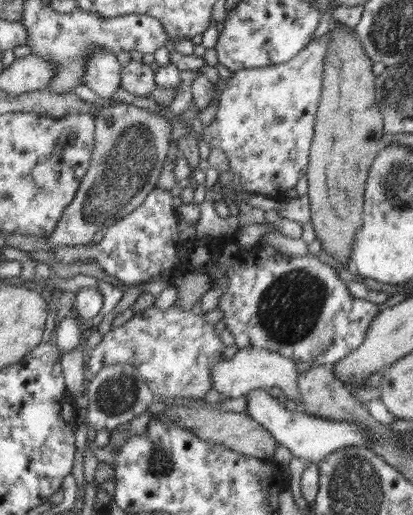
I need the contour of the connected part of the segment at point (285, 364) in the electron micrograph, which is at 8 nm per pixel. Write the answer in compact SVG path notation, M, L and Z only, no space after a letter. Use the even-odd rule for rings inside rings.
M246 347L245 349L239 349L234 358L231 358L231 360L223 360L223 362L219 362L219 364L215 364L215 366L211 368L213 391L221 393L221 396L225 397L225 399L237 399L259 388L269 390L272 387L278 387L282 390L282 396L292 399L294 402L300 398L297 382L299 382L299 374L301 373L299 373L299 370L297 370L296 364L297 362L280 356L277 354L277 352L271 352L271 350L256 347Z

